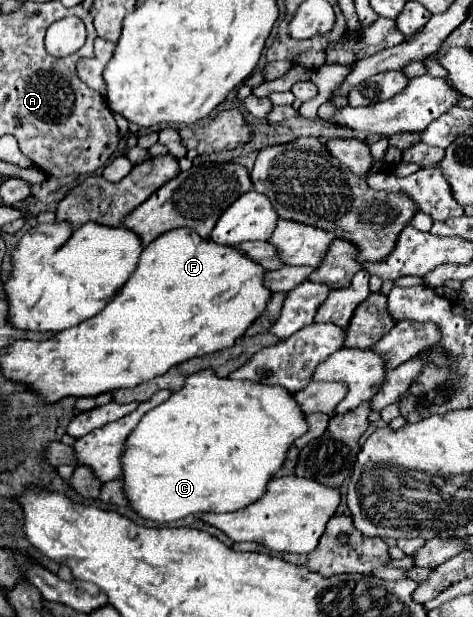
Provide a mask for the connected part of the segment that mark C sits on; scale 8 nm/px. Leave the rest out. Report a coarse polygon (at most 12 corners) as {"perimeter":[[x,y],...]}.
{"perimeter":[[192,374],[128,436],[142,518],[234,512],[308,432],[292,394]]}

